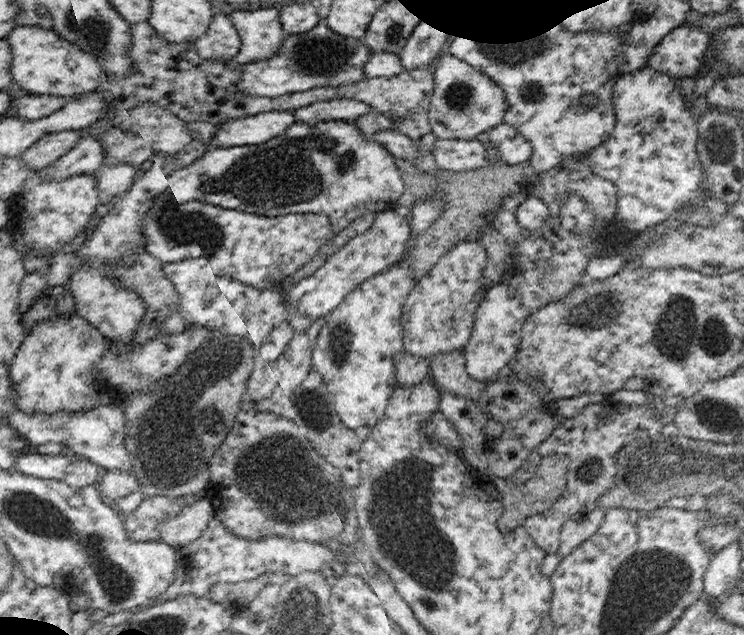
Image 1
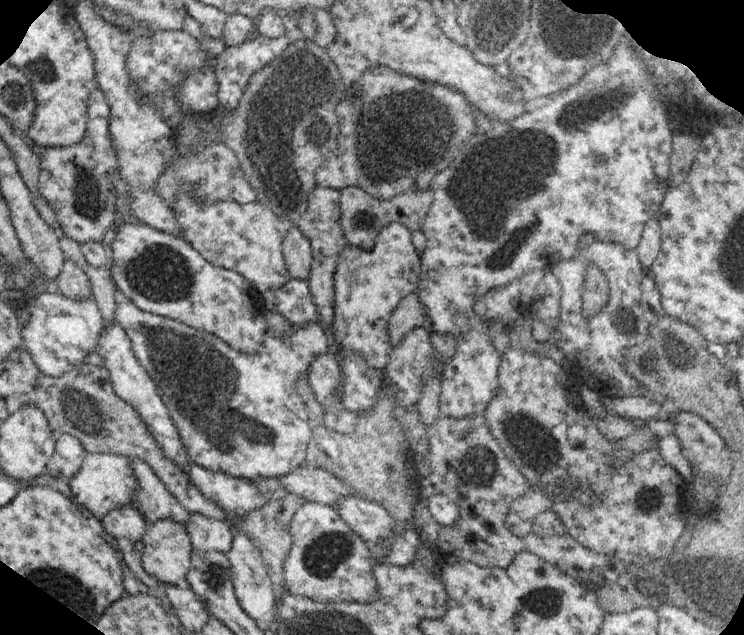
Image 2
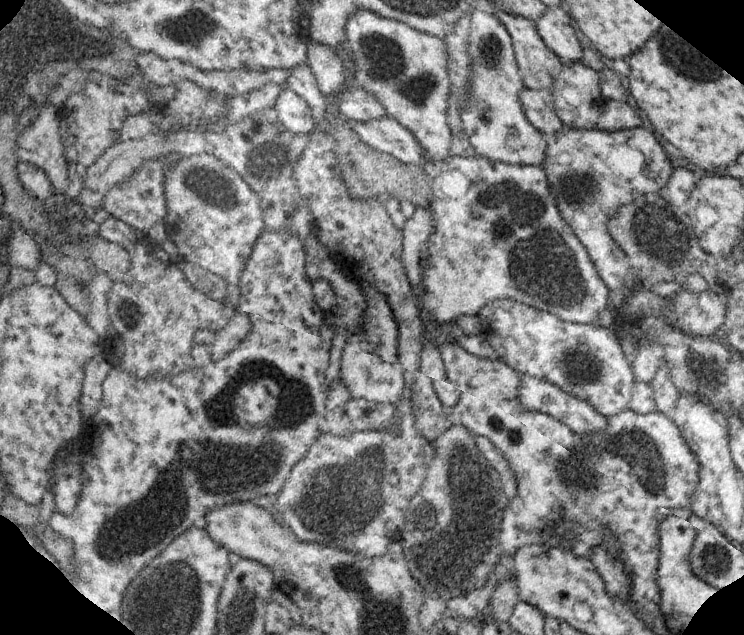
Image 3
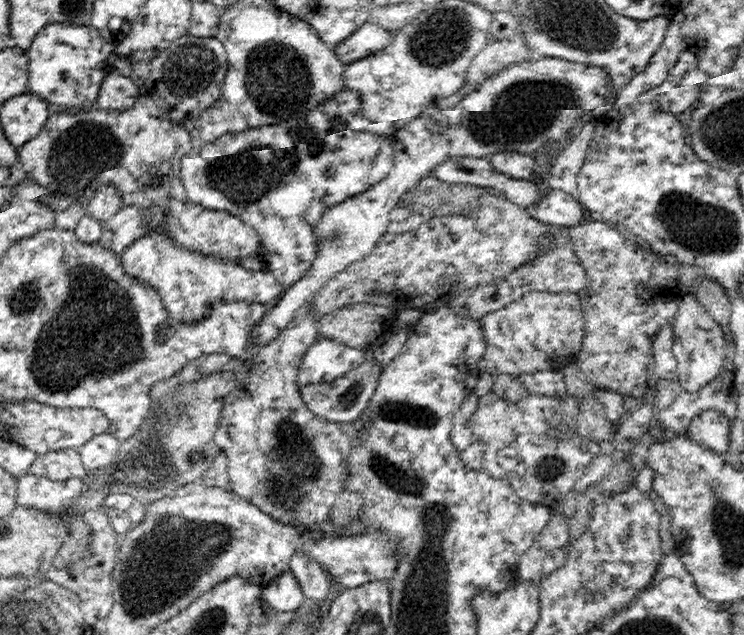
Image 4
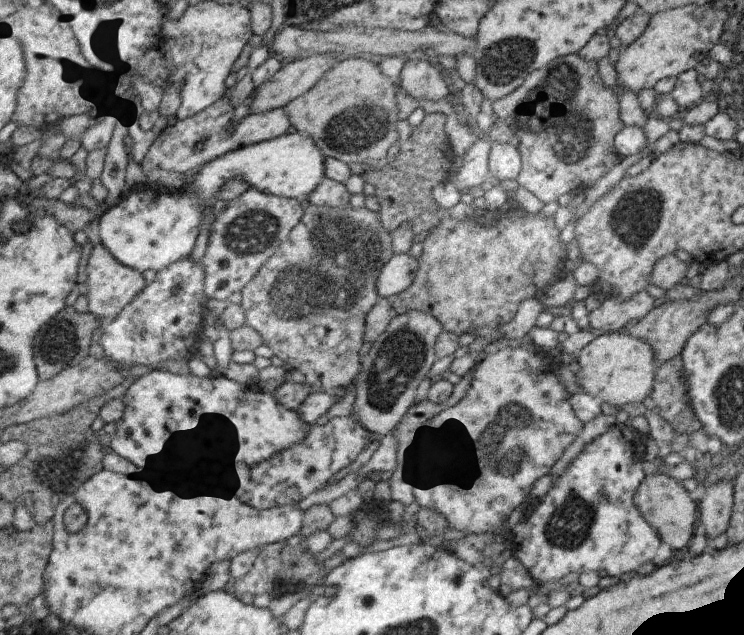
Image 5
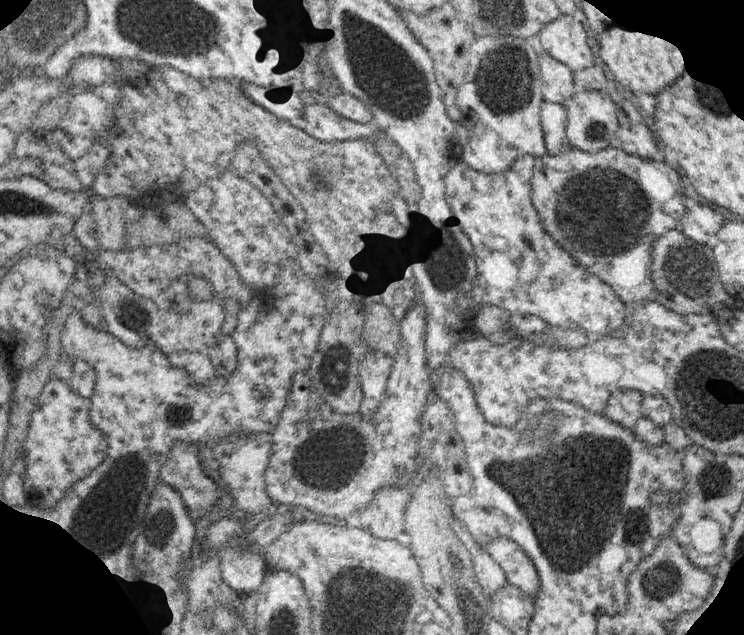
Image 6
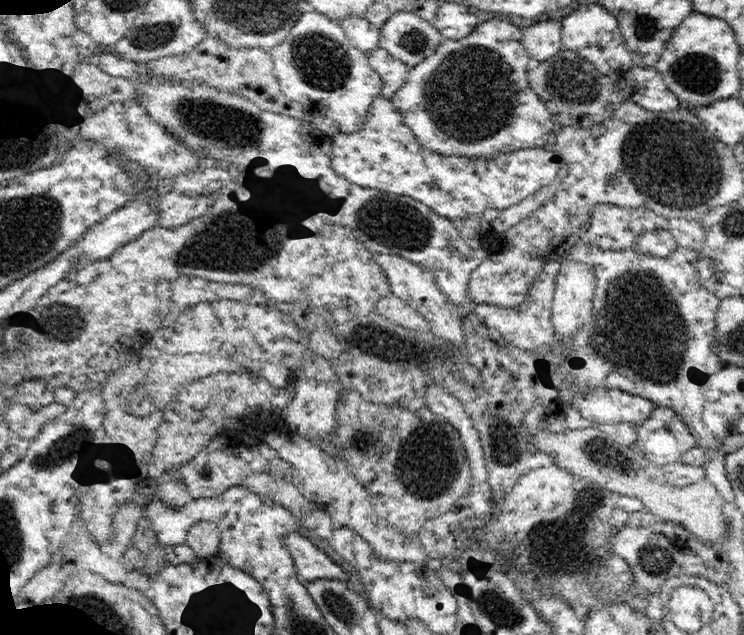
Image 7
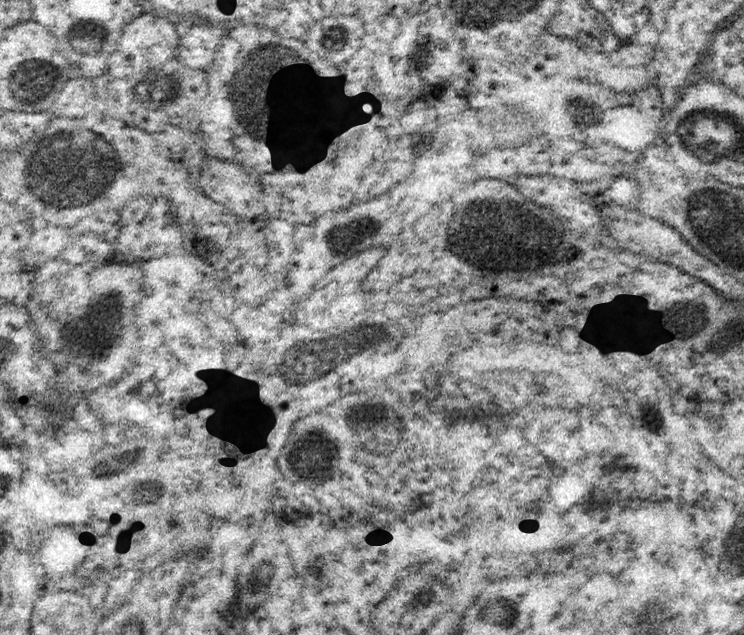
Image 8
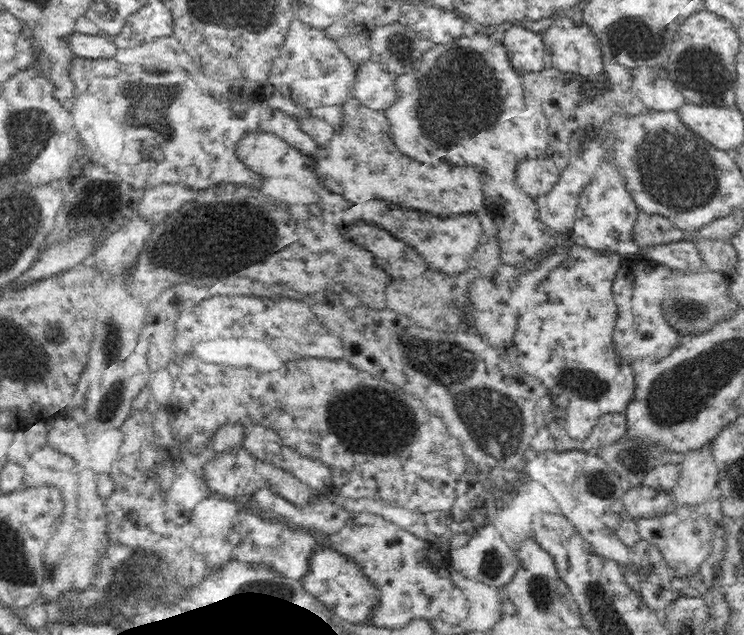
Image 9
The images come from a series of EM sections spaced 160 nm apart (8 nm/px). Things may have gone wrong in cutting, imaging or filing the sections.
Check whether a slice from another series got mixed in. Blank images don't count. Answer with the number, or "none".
5

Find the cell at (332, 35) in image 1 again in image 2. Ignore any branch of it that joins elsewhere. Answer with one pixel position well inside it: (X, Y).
(152, 498)

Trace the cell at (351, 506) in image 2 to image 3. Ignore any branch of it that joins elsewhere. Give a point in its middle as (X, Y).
(357, 105)

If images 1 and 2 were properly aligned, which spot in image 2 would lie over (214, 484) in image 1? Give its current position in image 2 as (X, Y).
(353, 84)

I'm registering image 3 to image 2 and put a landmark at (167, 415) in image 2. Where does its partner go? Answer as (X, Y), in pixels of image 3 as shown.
(575, 227)

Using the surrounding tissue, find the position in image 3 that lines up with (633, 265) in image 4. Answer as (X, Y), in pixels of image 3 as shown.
(181, 100)

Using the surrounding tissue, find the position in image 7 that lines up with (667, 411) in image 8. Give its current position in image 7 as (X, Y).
(77, 409)

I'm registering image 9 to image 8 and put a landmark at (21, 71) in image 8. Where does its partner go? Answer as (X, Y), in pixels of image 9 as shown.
(713, 62)

